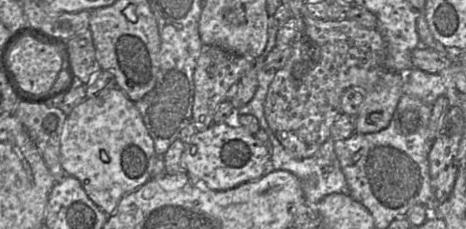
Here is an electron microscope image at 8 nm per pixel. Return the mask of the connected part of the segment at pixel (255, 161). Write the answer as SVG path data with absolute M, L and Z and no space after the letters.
M213 123L207 129L196 132L189 143L184 144L182 162L185 173L194 184L210 190L228 190L243 183L257 180L266 172L270 160L267 148L242 126L232 126L226 123Z

